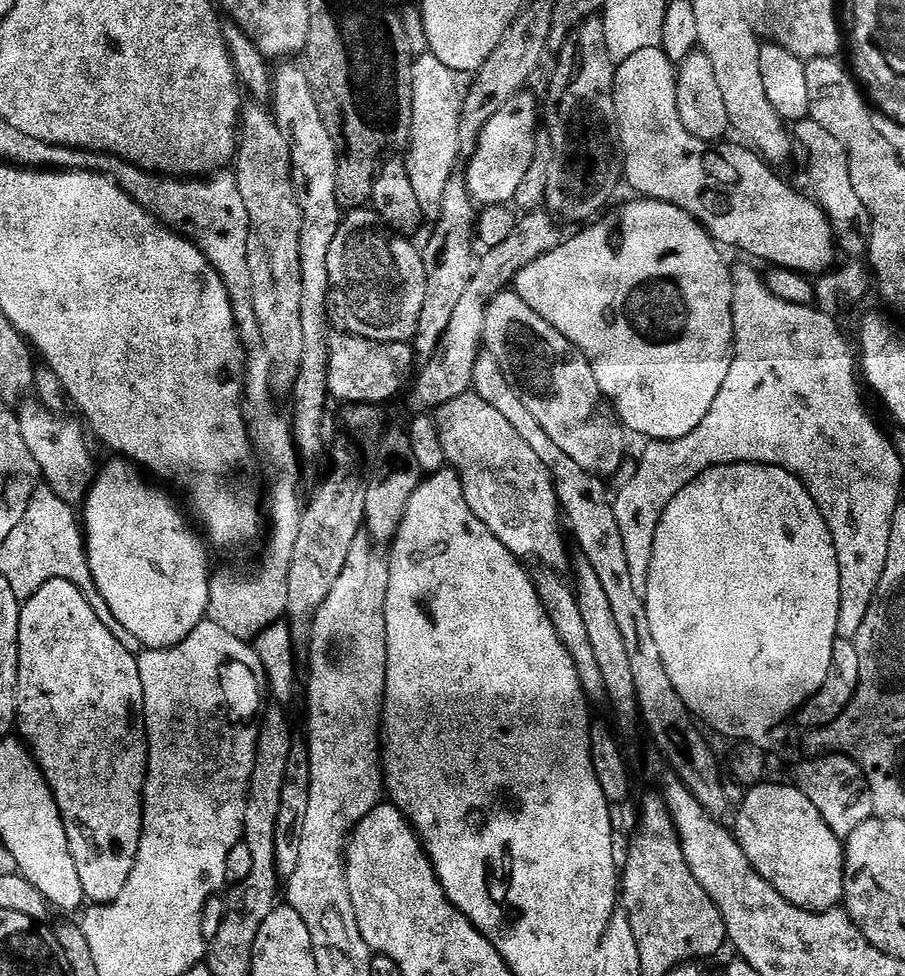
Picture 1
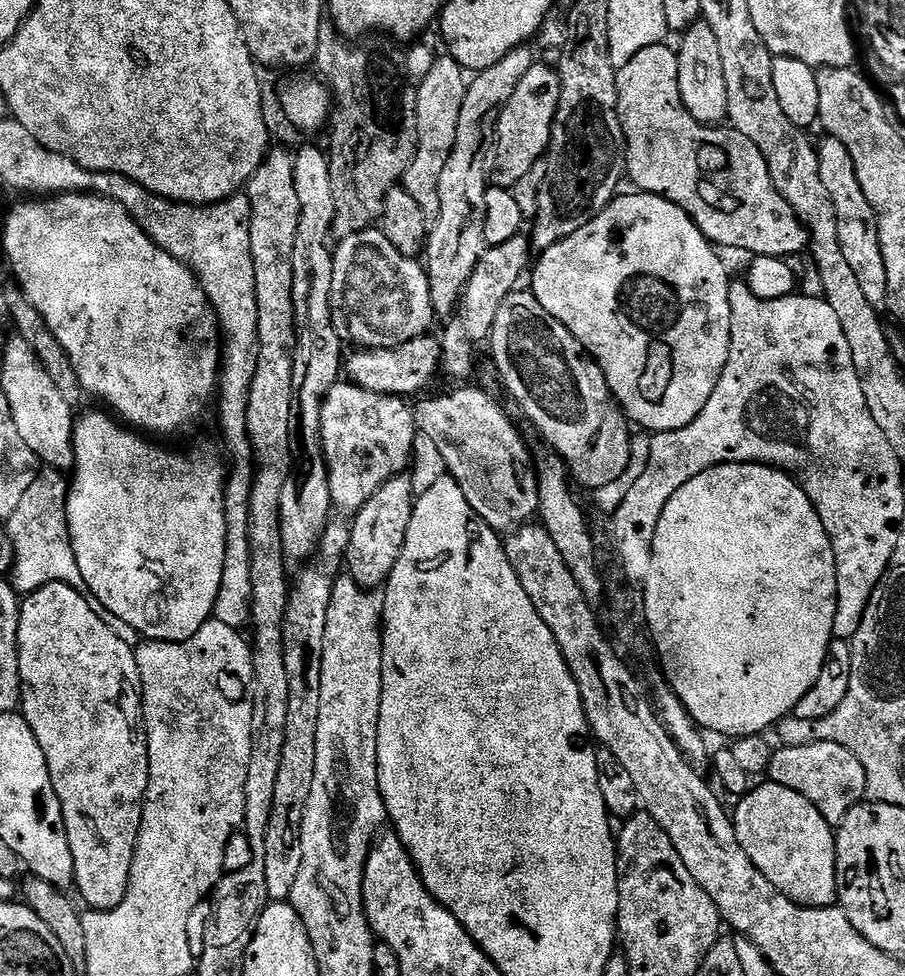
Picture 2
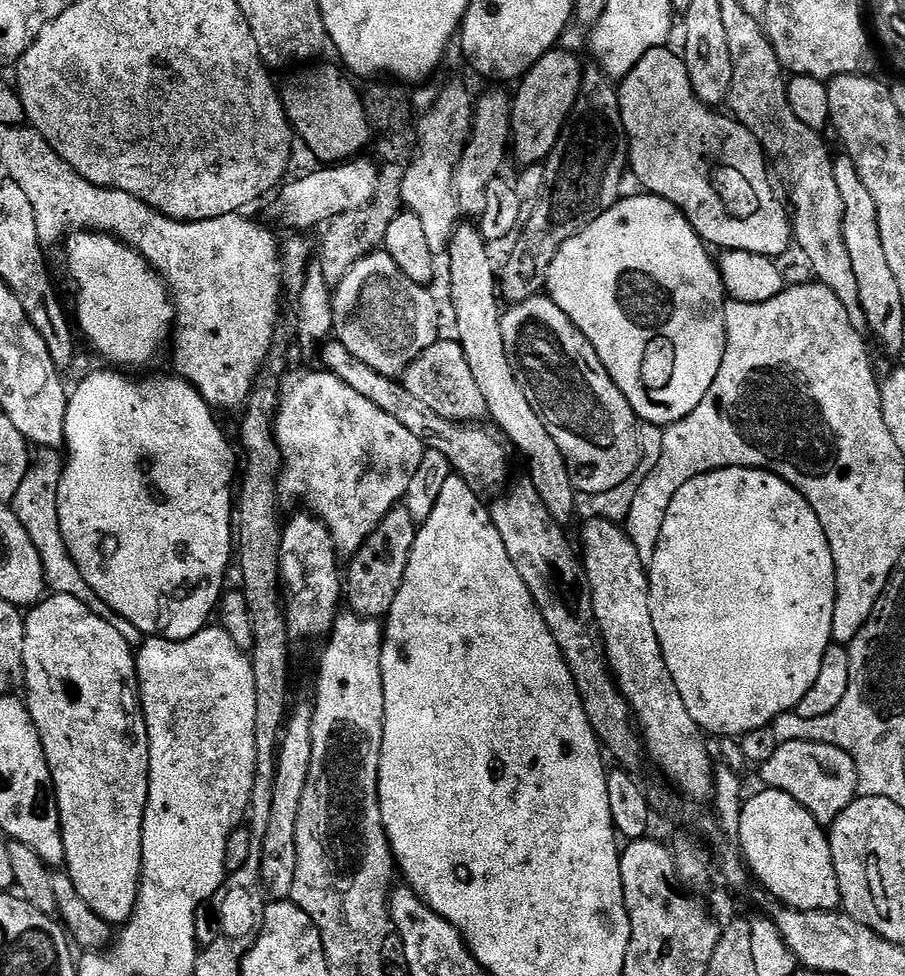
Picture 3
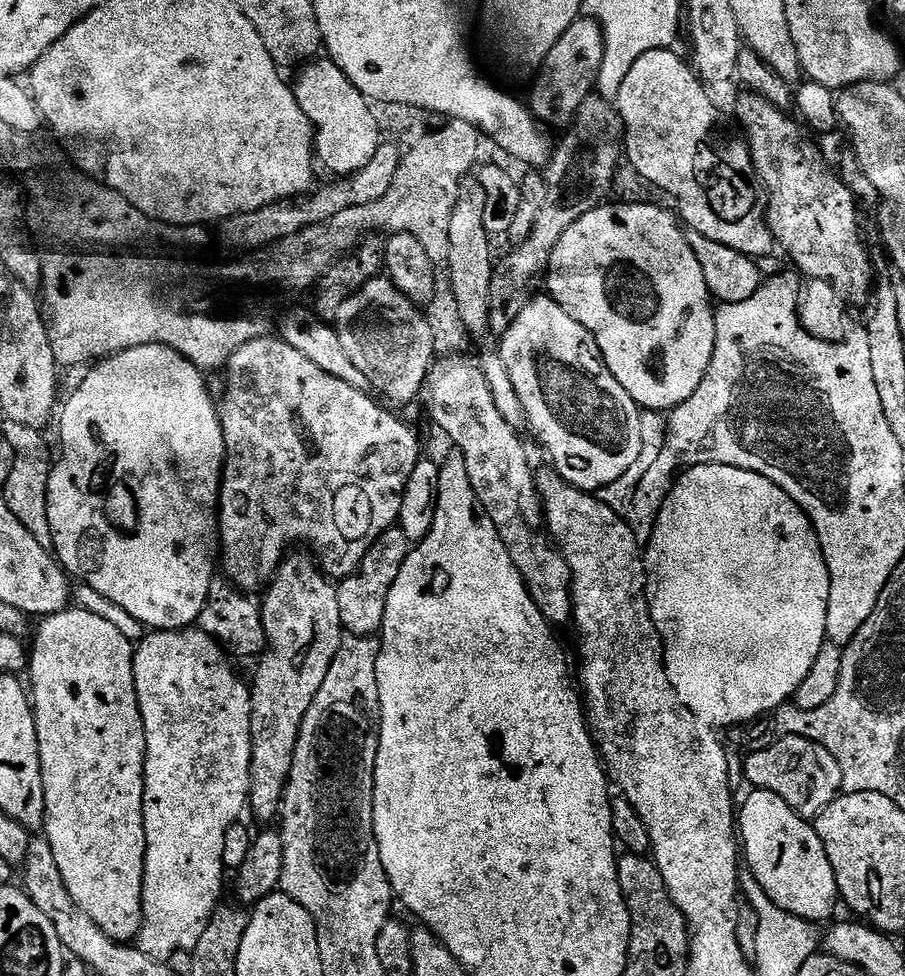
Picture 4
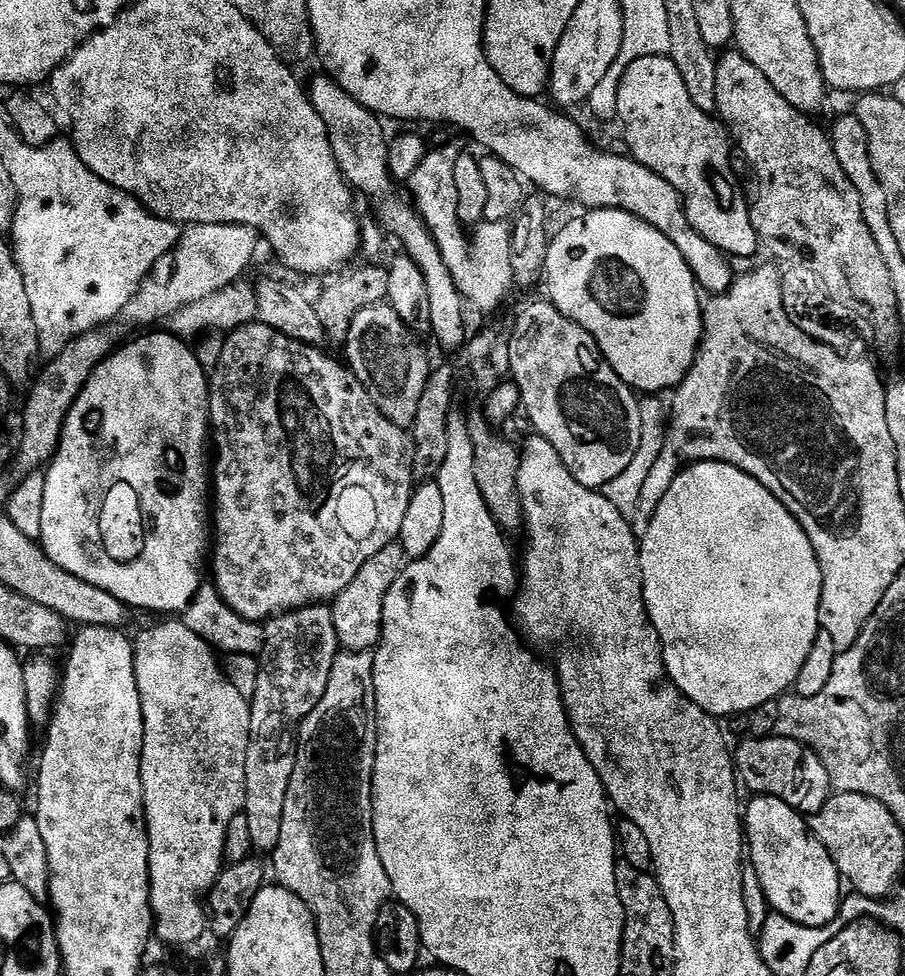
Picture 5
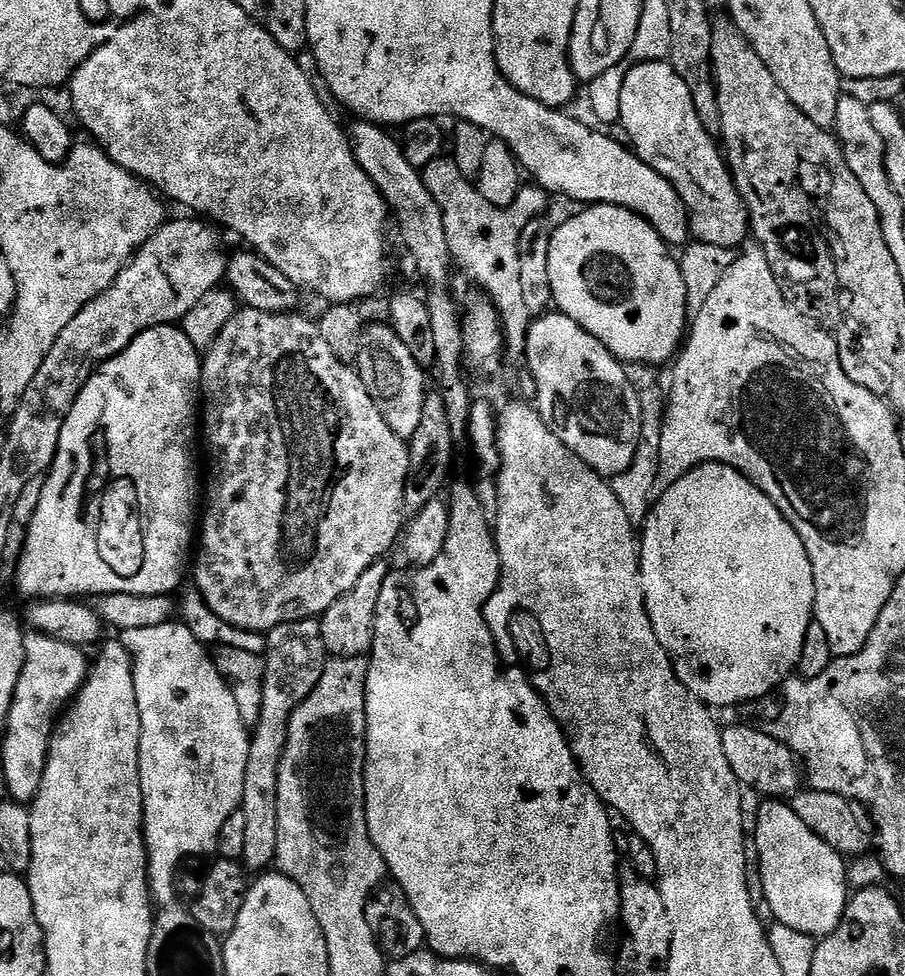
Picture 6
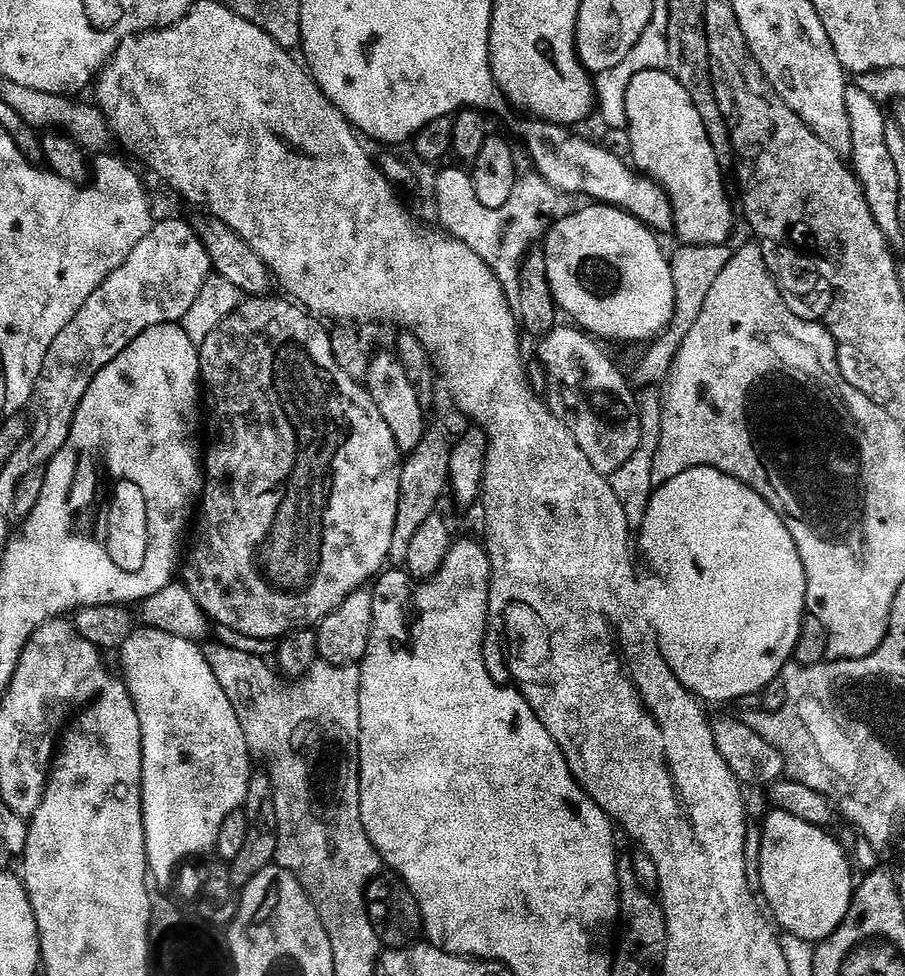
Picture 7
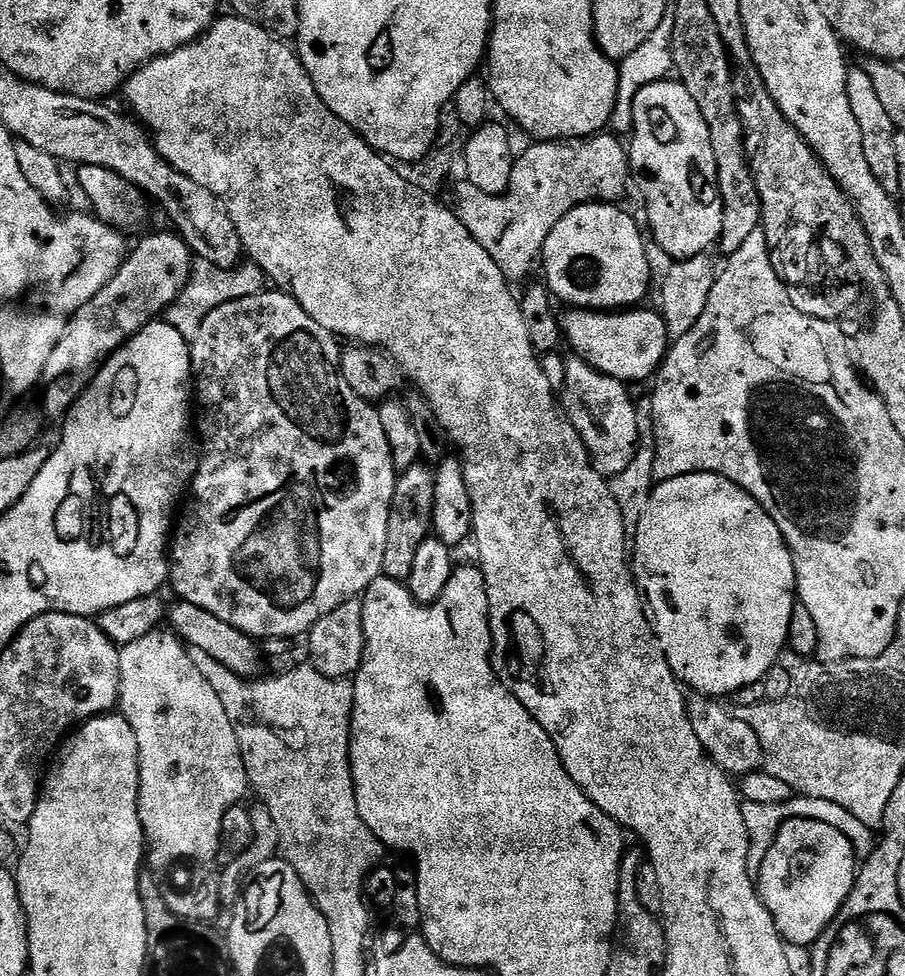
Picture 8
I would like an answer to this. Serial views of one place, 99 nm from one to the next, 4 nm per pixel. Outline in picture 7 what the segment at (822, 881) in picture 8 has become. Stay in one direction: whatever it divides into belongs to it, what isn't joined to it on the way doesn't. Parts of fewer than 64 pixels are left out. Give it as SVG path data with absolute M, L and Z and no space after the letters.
M785 812L769 813L760 828L763 903L766 908L768 903L771 919L785 933L811 942L824 940L838 930L850 910L854 879L849 853L821 825L802 822Z

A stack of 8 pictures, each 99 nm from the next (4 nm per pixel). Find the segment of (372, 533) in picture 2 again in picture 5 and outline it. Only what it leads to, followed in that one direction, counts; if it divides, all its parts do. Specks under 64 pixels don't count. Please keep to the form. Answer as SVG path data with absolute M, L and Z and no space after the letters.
M399 542L388 543L385 548L378 550L378 554L374 554L374 558L370 558L370 562L362 566L362 570L358 570L358 574L354 574L354 582L350 582L350 586L346 586L346 590L342 590L342 594L338 594L336 599L331 601L334 630L343 651L372 652L379 644L386 594L399 578L405 563L402 545Z

